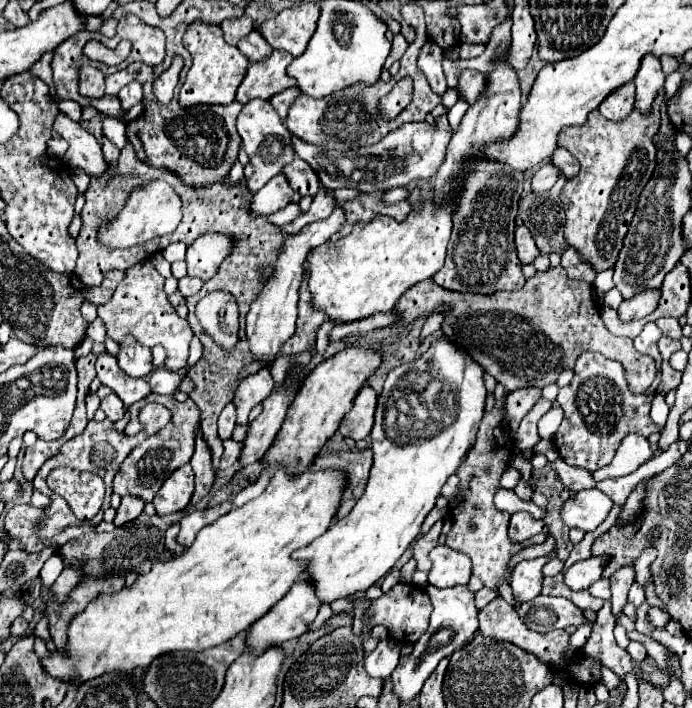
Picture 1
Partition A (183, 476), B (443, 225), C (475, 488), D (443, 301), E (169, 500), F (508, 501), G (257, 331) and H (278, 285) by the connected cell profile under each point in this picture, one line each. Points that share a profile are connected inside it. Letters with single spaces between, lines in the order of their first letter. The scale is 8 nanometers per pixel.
A E
B
C
D
F
G H

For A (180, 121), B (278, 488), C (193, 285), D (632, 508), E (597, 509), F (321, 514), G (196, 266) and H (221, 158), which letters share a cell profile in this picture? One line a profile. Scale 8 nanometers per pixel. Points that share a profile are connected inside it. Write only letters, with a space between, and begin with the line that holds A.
A H
B F
C
D
E
G

